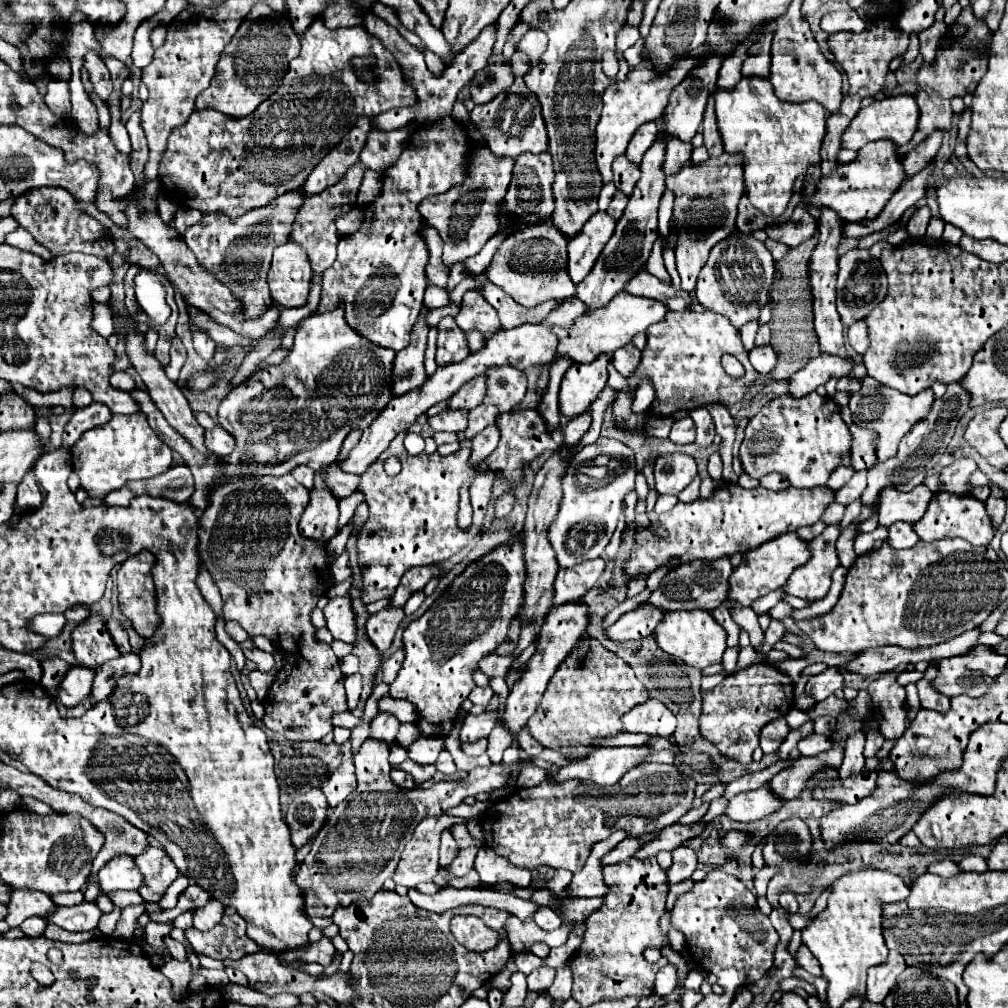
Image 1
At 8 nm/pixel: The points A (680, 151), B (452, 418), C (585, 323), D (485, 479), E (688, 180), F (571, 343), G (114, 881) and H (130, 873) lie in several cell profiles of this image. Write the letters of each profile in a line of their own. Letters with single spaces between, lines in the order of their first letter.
A
B
C F
D
E
G H

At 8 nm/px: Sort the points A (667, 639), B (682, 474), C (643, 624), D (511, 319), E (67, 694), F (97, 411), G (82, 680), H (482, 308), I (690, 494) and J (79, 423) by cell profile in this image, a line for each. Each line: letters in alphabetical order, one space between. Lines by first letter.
A
B
C
D
E G
F J
H
I

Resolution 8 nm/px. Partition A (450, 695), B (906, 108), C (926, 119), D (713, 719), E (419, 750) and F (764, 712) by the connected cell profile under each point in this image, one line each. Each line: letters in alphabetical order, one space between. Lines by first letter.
A
B
C
D F
E

